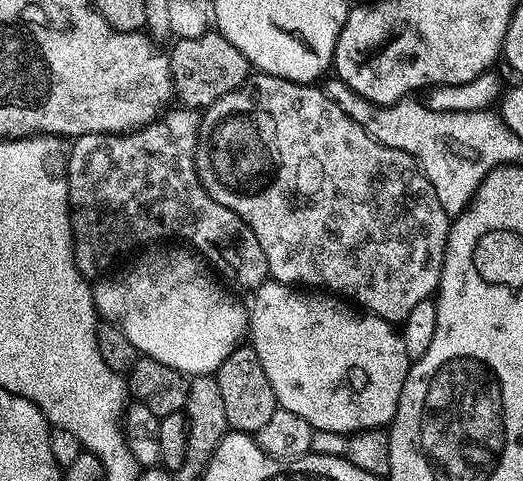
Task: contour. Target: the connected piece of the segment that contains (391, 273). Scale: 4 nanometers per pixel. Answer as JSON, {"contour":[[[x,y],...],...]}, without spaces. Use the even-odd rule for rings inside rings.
{"contour":[[[252,74],[246,85],[238,87],[233,93],[225,93],[225,97],[213,101],[213,105],[202,112],[199,140],[195,146],[195,172],[199,174],[199,184],[209,193],[209,197],[213,197],[213,201],[217,201],[217,205],[233,209],[233,213],[237,213],[237,217],[241,217],[241,221],[253,229],[261,245],[261,253],[265,253],[267,274],[274,282],[306,285],[311,289],[338,293],[370,314],[380,315],[392,325],[402,324],[403,319],[409,317],[410,311],[419,302],[432,298],[439,290],[449,217],[445,209],[441,209],[441,201],[437,201],[433,185],[412,155],[374,139],[361,125],[357,125],[357,121],[353,121],[353,117],[349,117],[349,113],[345,113],[345,109],[341,109],[339,103],[332,103],[322,86],[294,83],[276,75]]]}

